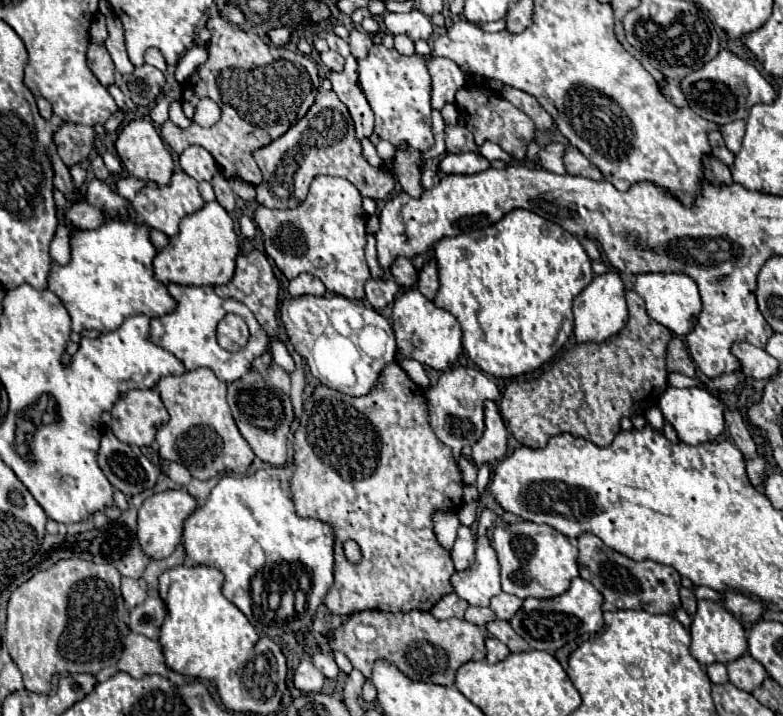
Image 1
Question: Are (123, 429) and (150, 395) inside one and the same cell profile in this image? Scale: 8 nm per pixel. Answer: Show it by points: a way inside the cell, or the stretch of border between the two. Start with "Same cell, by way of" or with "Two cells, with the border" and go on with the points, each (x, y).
Same cell, by way of (140, 402)

